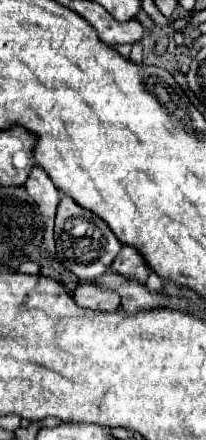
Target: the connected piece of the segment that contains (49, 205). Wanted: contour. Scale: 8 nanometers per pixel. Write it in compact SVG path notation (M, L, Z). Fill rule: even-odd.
M40 167L32 169L32 173L26 181L26 191L30 193L30 197L40 207L40 215L44 219L44 245L46 245L48 253L54 257L56 255L56 249L54 249L54 215L56 215L56 207L60 201L60 191L54 187L54 183L46 175L46 171L42 171Z

